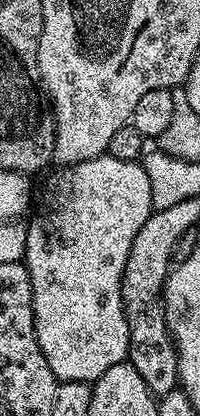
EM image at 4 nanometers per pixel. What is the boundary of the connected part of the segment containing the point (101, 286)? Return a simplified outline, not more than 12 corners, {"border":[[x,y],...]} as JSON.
{"border":[[142,162],[60,166],[26,224],[59,383],[124,362]]}

